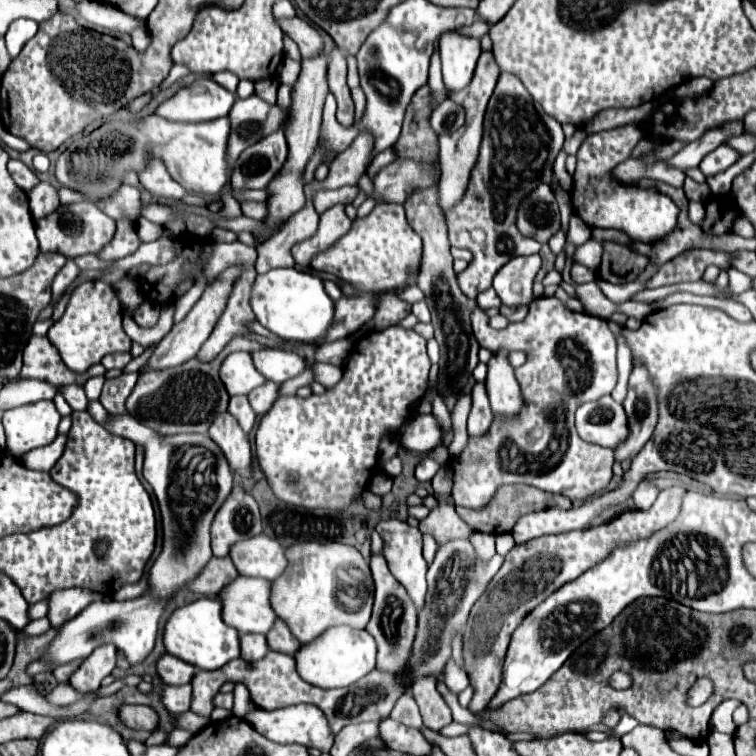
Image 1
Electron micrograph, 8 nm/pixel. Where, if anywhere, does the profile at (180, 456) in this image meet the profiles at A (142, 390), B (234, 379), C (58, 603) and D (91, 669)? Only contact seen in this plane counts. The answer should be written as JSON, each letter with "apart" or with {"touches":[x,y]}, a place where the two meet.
{"A":{"touches":[160,433]},"B":"apart","C":{"touches":[81,611]},"D":{"touches":[100,645]}}

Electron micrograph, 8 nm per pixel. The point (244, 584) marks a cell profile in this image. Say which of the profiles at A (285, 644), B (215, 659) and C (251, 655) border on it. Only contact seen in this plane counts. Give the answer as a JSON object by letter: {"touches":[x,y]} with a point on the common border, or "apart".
{"A":{"touches":[271,626]},"B":{"touches":[223,620]},"C":{"touches":[252,632]}}

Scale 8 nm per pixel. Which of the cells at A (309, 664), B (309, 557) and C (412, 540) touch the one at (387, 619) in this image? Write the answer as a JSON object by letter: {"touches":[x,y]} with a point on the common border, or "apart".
{"A":{"touches":[376,646]},"B":{"touches":[372,605]},"C":{"touches":[399,581]}}

